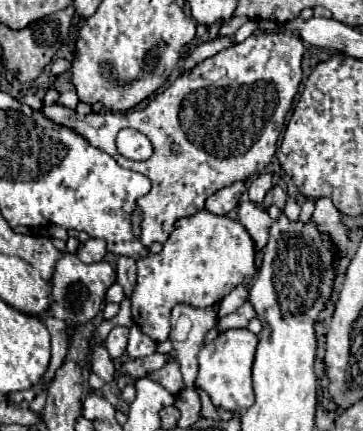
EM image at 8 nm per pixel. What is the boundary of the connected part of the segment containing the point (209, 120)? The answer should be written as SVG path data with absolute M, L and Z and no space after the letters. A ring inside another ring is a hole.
M260 31L250 35L244 43L224 49L184 71L144 109L78 115L74 109L56 103L42 111L50 121L74 129L78 135L86 137L90 145L114 155L116 159L120 155L114 137L120 129L132 127L150 139L154 147L152 157L146 161L126 159L126 169L146 175L152 183L150 193L140 197L136 205L142 211L140 241L150 247L154 241L166 243L174 231L174 221L202 211L204 201L218 189L246 181L250 175L264 171L276 153L286 113L298 93L302 55L304 45L292 33ZM250 139L252 145L256 143L256 151L252 151Z

